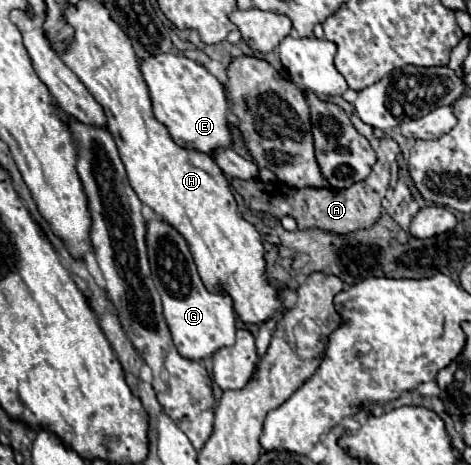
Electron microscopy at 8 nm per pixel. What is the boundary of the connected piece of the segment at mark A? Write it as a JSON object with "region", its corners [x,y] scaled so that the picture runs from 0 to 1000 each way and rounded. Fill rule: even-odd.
{"region":[[[783,383],[779,391],[758,391],[745,404],[732,409],[711,409],[711,404],[614,404],[609,396],[597,391],[554,391],[554,387],[490,387],[490,400],[516,422],[520,439],[537,452],[575,460],[584,469],[601,469],[605,460],[618,460],[631,473],[635,495],[652,490],[677,490],[699,503],[745,503],[758,495],[788,490],[809,456],[809,422],[800,417],[796,400],[817,400],[822,396],[800,396],[800,391],[822,391],[822,383]]]}

